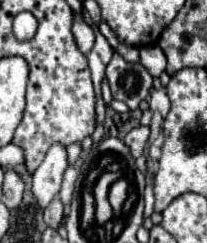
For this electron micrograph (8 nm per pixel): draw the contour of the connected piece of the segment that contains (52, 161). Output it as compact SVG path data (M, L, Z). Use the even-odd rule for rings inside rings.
M54 142L48 150L46 158L38 166L38 170L32 174L34 180L34 196L40 206L48 206L50 200L58 194L62 174L68 168L68 152L66 146L60 142Z

